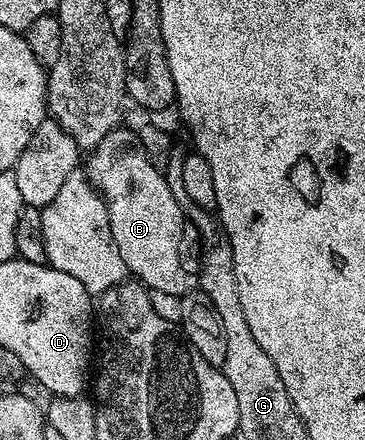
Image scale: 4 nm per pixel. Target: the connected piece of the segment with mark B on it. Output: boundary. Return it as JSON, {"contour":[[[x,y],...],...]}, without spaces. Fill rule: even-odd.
{"contour":[[[123,129],[111,130],[109,136],[86,155],[87,179],[103,195],[113,240],[128,271],[148,291],[188,294],[199,284],[201,254],[189,233],[183,205],[173,196],[166,173],[160,167],[158,170],[152,155],[143,150],[138,133],[134,129]]]}

